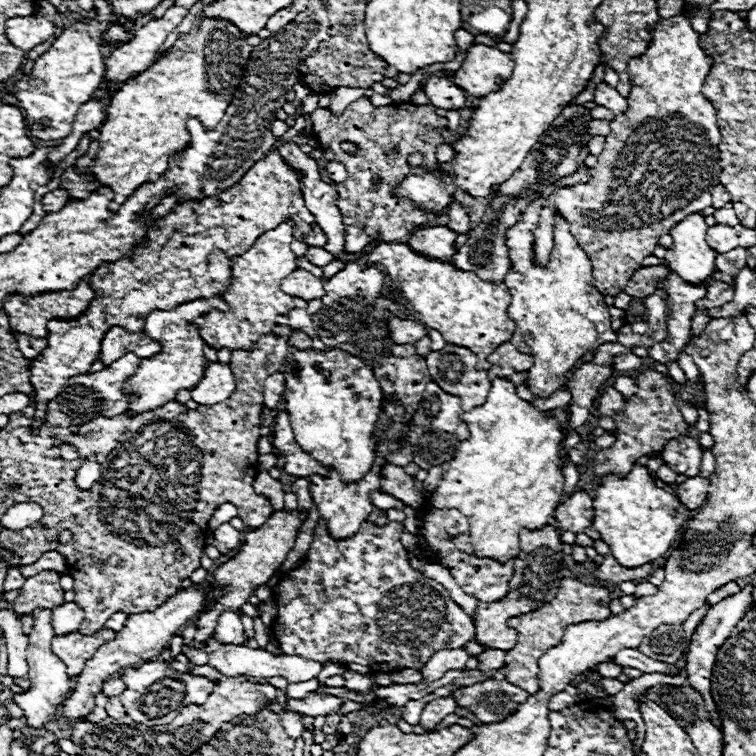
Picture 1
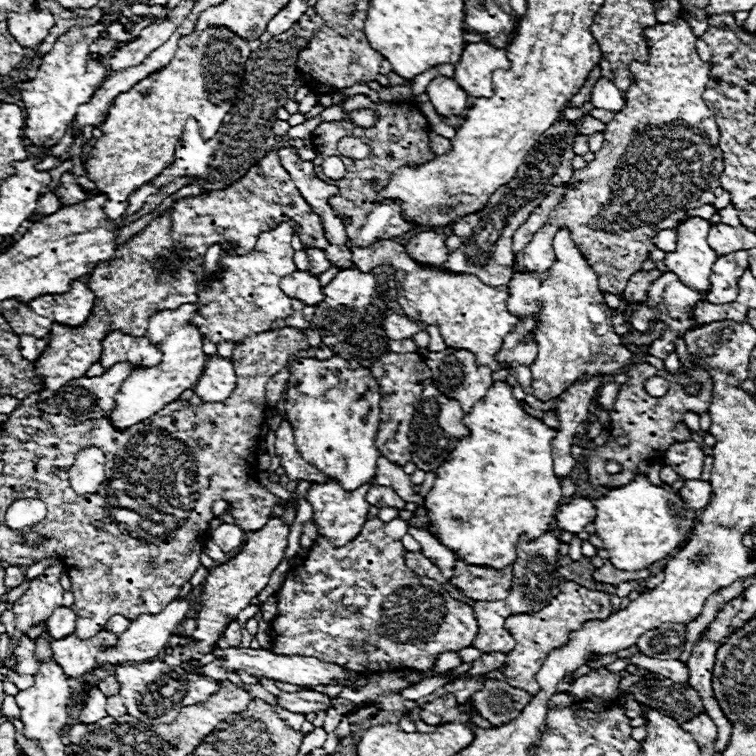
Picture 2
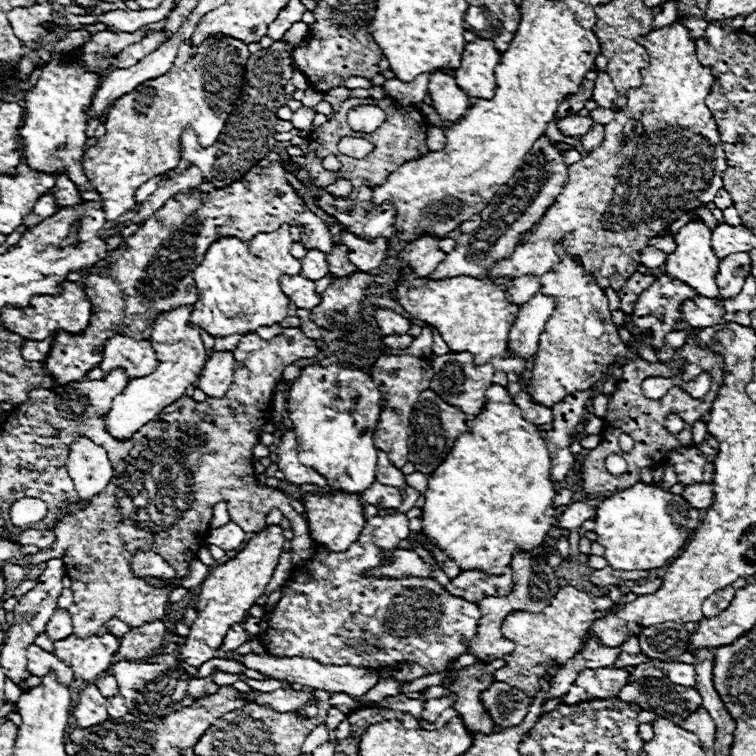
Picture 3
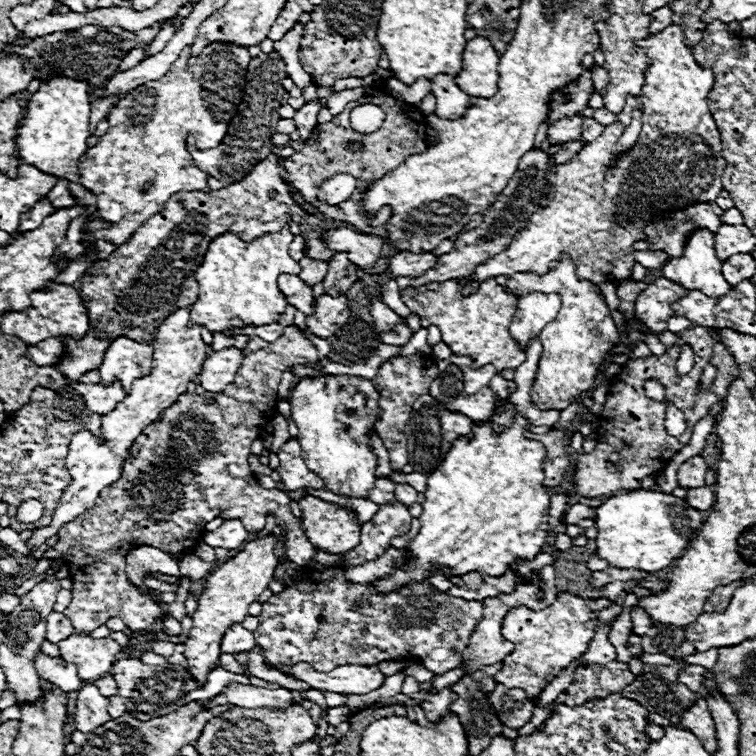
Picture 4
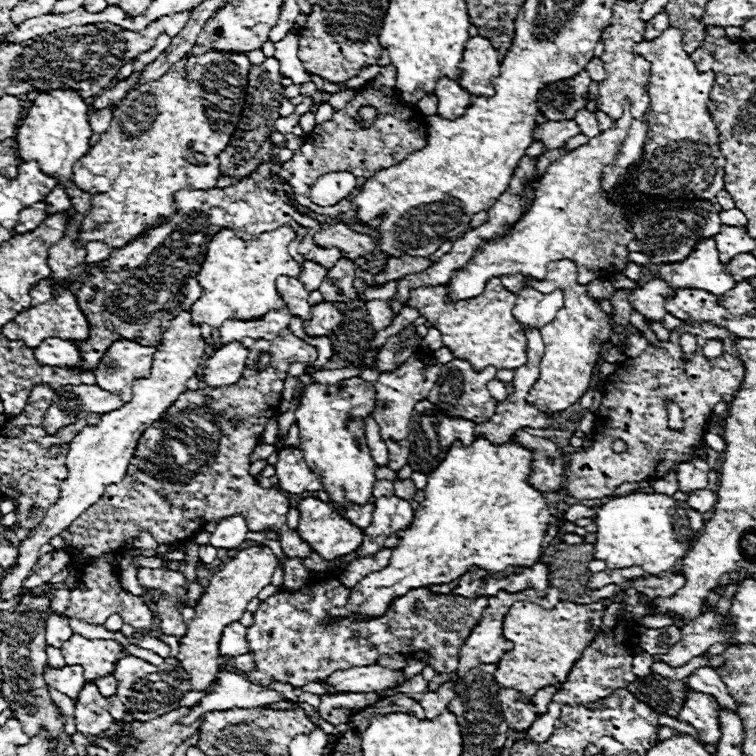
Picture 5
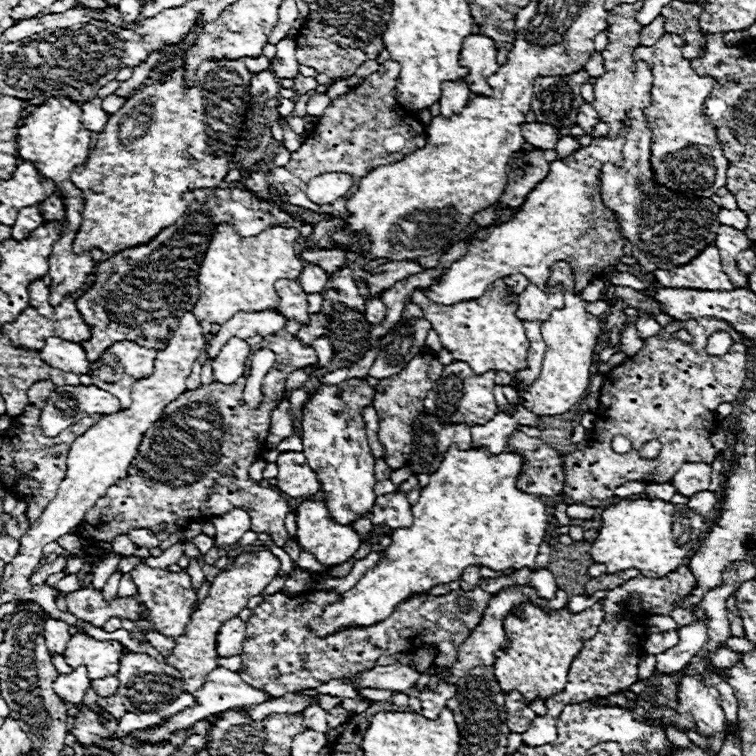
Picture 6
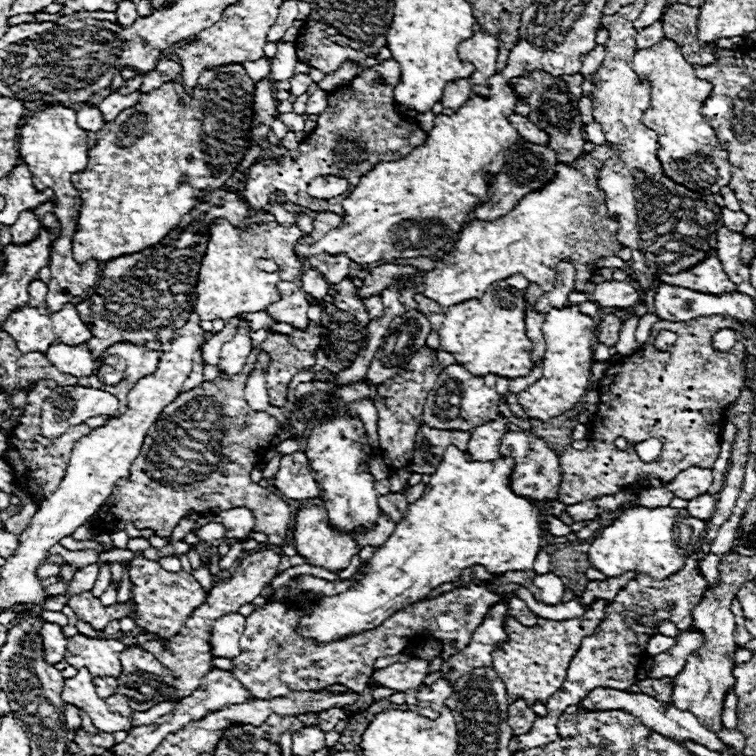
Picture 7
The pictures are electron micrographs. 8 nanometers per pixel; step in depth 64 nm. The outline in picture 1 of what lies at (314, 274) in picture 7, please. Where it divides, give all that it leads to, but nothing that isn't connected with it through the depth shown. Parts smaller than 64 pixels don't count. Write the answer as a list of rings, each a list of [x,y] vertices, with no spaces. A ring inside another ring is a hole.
[[[314,246],[308,248],[306,258],[308,258],[308,262],[312,262],[314,266],[320,266],[320,268],[324,268],[326,264],[330,264],[334,260],[330,252],[326,252],[324,248],[314,248]]]

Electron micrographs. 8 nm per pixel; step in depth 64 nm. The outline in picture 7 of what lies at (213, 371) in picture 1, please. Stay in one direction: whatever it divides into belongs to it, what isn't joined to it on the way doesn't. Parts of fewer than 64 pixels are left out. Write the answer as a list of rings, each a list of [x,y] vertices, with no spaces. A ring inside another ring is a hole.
[[[240,318],[240,326],[238,326],[236,336],[222,346],[218,368],[220,368],[224,374],[228,374],[228,376],[238,374],[238,372],[244,368],[244,362],[246,362],[246,358],[248,358],[250,352],[252,352],[250,322],[244,320],[244,318]]]

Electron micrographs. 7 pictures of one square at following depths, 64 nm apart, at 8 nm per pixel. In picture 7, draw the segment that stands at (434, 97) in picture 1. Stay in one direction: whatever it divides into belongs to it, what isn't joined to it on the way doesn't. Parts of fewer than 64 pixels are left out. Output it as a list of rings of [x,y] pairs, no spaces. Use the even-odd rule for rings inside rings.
[[[466,78],[458,82],[448,82],[448,86],[444,88],[444,98],[442,98],[442,106],[444,106],[442,114],[446,116],[454,114],[470,98],[470,94],[472,94],[472,84]]]

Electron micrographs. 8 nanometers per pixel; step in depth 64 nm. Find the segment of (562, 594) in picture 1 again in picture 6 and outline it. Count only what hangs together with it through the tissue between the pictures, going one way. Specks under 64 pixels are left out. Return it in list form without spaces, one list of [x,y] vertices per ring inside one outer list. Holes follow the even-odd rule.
[[[524,602],[522,608],[526,620],[516,618],[514,614],[508,614],[508,618],[504,618],[504,632],[510,640],[510,650],[496,652],[494,674],[506,694],[508,690],[516,690],[524,694],[528,702],[536,698],[546,700],[556,692],[564,690],[568,668],[576,654],[580,652],[582,642],[590,640],[598,632],[598,626],[604,620],[604,610],[602,604],[594,604],[594,608],[588,608],[580,614],[558,610],[548,616],[528,602]]]

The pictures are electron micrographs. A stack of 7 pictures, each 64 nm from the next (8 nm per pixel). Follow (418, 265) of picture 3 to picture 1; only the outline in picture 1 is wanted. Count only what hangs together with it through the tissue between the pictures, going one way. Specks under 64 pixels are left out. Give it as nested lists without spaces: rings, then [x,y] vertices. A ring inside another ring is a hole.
[[[434,226],[434,228],[422,228],[412,234],[408,240],[408,246],[432,260],[448,260],[456,250],[452,248],[452,242],[458,234],[452,232],[446,226]]]

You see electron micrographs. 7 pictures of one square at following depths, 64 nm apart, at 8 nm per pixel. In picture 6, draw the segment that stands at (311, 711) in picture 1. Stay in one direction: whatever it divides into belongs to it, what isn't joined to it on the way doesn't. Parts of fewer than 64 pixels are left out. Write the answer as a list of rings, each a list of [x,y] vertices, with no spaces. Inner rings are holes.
[[[216,668],[212,670],[212,674],[208,674],[208,682],[204,682],[204,686],[200,686],[200,690],[196,690],[194,694],[196,702],[188,708],[184,708],[182,712],[166,718],[158,728],[154,730],[134,730],[132,736],[136,738],[136,742],[144,742],[144,744],[158,744],[162,740],[168,740],[168,736],[180,728],[188,728],[200,720],[204,720],[206,716],[210,714],[220,714],[220,712],[226,712],[226,710],[232,710],[232,708],[242,708],[242,706],[252,706],[252,704],[260,704],[260,702],[266,702],[270,700],[264,692],[248,686],[236,672],[232,670],[226,670],[226,668]]]

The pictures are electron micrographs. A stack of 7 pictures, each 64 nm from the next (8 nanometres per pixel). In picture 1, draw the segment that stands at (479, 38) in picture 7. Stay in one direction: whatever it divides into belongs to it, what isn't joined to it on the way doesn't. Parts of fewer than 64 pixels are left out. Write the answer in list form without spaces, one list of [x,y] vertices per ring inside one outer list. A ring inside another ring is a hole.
[[[472,44],[466,50],[462,66],[454,72],[452,82],[466,90],[474,98],[482,98],[498,90],[496,78],[508,78],[514,70],[510,56],[494,46]]]

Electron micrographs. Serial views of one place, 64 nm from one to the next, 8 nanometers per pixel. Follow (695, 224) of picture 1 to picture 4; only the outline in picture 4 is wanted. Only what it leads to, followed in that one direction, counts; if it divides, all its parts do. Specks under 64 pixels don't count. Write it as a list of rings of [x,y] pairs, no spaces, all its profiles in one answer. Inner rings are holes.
[[[698,230],[690,236],[688,246],[684,248],[684,256],[682,258],[670,258],[664,266],[662,266],[662,276],[684,286],[690,290],[702,290],[704,294],[712,296],[712,298],[720,298],[730,290],[730,284],[724,280],[722,276],[722,262],[716,256],[716,248],[714,248],[714,234],[708,230]]]

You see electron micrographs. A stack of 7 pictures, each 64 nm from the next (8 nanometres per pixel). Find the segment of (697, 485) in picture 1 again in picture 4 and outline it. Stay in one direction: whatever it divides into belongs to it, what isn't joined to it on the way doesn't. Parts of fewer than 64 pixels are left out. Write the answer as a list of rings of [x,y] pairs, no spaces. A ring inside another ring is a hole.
[[[702,486],[702,488],[690,488],[686,500],[692,508],[704,512],[704,510],[710,510],[710,506],[716,502],[716,496],[708,486]]]

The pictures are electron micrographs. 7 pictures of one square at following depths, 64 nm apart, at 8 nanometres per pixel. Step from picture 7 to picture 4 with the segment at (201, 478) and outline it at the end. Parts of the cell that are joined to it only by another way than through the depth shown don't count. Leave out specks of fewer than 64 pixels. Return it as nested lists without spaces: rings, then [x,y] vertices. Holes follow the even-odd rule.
[[[286,326],[282,336],[274,342],[266,342],[258,336],[250,338],[248,346],[244,348],[244,362],[240,366],[240,374],[236,376],[236,382],[232,386],[224,388],[224,394],[184,394],[176,406],[170,406],[164,410],[164,414],[152,422],[152,426],[146,426],[136,438],[134,446],[130,448],[128,462],[124,466],[124,474],[120,482],[114,482],[100,494],[96,500],[96,506],[80,518],[74,518],[74,522],[68,522],[58,532],[58,544],[48,548],[44,554],[46,558],[64,558],[70,578],[72,578],[72,602],[64,610],[64,614],[70,618],[76,632],[84,634],[90,632],[102,624],[106,624],[108,618],[120,616],[128,628],[136,630],[148,630],[160,616],[162,606],[158,606],[156,598],[142,596],[130,586],[126,572],[124,572],[124,558],[134,548],[134,544],[146,544],[154,548],[162,548],[172,558],[182,556],[184,552],[190,552],[198,540],[202,538],[204,526],[218,518],[240,518],[244,522],[244,528],[248,532],[260,532],[266,524],[266,516],[274,514],[276,524],[282,526],[286,532],[284,536],[284,548],[292,562],[304,566],[308,560],[314,558],[318,552],[306,538],[300,520],[296,520],[290,512],[290,498],[282,490],[266,490],[258,484],[254,478],[254,472],[248,466],[250,456],[250,444],[260,436],[264,426],[270,424],[270,418],[276,416],[276,404],[278,404],[278,384],[282,378],[282,372],[288,366],[294,364],[310,364],[318,360],[318,350],[306,340],[296,326]]]

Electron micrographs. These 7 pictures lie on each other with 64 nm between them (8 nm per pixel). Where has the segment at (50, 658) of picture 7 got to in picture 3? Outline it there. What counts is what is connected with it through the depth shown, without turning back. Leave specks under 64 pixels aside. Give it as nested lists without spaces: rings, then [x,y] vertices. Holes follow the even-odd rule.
[[[56,610],[52,614],[52,618],[46,624],[46,634],[50,640],[60,640],[60,638],[68,638],[72,634],[72,618],[66,610]]]

